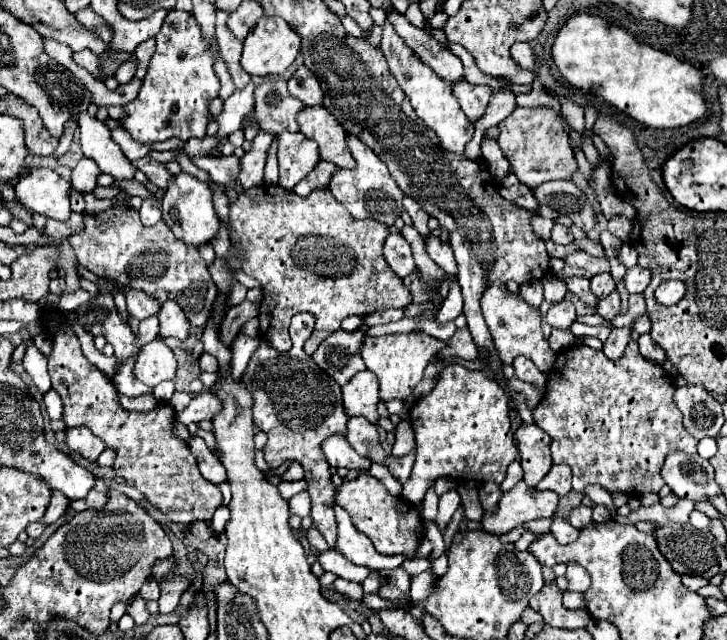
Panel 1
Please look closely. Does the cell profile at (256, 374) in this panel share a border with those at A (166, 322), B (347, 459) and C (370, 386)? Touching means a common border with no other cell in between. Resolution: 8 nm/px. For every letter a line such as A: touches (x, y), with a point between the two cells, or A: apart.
A: apart
B: touches (322, 441)
C: touches (342, 403)

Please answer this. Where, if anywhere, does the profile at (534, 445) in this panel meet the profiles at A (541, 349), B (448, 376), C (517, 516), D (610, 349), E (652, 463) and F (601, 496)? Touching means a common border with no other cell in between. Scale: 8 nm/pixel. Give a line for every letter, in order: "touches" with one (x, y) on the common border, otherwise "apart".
A: apart
B: touches (516, 445)
C: touches (527, 484)
D: apart
E: touches (550, 441)
F: apart

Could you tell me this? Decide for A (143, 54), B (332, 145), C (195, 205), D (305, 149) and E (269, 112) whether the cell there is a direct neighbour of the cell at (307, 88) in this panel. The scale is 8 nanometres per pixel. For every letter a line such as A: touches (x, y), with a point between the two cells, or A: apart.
A: apart
B: touches (314, 105)
C: apart
D: apart
E: touches (293, 95)

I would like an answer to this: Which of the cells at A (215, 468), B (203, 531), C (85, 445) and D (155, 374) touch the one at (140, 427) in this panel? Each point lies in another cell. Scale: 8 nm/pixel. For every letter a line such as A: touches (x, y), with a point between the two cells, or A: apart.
A: touches (198, 467)
B: touches (196, 521)
C: touches (91, 432)
D: apart

